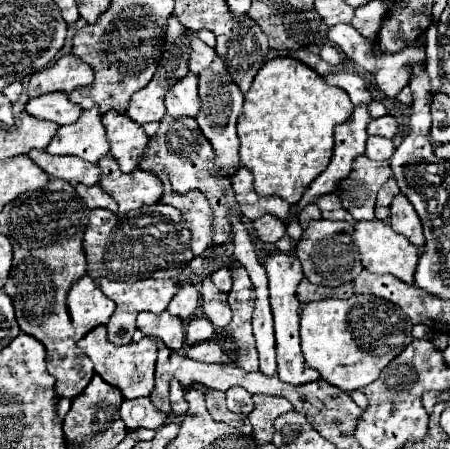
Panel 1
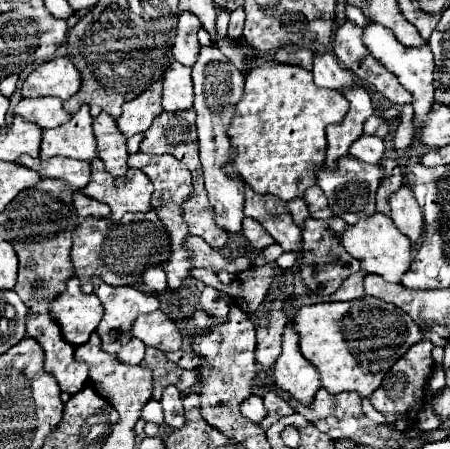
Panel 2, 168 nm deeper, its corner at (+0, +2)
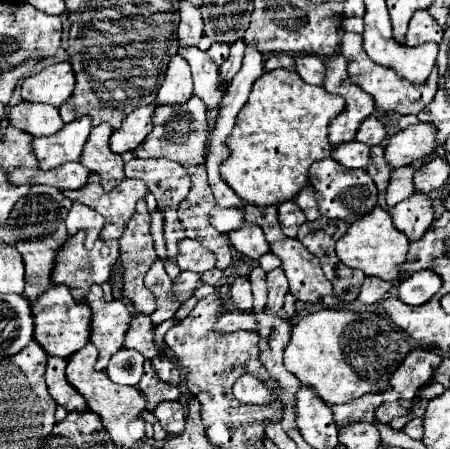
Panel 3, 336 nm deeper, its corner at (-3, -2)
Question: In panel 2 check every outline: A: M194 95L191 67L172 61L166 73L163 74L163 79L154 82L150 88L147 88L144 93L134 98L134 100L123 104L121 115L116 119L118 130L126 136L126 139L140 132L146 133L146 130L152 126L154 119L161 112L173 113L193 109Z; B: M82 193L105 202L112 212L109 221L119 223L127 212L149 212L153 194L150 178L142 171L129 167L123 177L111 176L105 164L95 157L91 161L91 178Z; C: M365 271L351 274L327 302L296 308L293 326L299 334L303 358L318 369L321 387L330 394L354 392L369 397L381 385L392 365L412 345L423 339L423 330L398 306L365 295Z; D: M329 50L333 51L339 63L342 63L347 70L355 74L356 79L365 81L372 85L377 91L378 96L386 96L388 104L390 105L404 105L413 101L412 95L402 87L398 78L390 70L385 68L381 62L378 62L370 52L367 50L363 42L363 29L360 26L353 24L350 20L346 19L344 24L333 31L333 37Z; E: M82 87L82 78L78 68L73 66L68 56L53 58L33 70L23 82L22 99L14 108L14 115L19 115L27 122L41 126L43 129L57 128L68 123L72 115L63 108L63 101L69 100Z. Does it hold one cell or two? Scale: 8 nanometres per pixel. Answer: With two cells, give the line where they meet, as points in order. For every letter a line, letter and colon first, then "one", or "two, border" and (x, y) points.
A: two, border (163, 79), (161, 91), (161, 107), (163, 110)
B: one
C: two, border (364, 295), (349, 300), (328, 301)
D: one
E: two, border (23, 97), (55, 96), (62, 101)

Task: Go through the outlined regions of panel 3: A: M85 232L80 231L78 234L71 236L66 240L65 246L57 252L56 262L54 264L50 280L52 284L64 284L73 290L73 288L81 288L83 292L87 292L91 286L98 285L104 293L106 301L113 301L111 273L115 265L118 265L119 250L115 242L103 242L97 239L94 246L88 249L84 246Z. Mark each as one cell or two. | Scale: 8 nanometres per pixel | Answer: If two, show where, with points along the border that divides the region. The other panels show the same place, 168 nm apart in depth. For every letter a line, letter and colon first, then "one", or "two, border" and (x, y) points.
A: one

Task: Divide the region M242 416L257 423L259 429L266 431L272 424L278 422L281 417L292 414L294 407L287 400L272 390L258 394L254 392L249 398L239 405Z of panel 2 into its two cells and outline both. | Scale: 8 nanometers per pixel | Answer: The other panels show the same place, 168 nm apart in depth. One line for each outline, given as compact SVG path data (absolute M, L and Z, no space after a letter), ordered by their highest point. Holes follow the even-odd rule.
M272 390L263 393L262 397L267 413L266 417L262 418L262 421L257 423L257 426L263 431L266 431L266 429L270 428L275 422L278 422L278 419L281 417L295 412L294 407L290 406L287 400L284 400Z
M254 392L249 398L245 398L245 401L239 405L242 416L251 420L251 422L261 422L262 418L266 417L266 407L263 404L262 394Z

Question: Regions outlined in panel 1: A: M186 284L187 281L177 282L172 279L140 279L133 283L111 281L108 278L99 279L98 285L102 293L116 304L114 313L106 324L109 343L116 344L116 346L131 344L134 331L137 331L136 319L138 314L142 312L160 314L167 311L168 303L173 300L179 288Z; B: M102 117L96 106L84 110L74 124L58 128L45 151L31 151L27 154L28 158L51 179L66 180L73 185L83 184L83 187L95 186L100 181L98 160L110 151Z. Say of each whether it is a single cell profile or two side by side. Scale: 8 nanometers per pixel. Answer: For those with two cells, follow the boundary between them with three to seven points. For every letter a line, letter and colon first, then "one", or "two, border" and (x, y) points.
A: one
B: two, border (45, 151), (64, 156), (74, 155), (87, 162), (96, 163)

